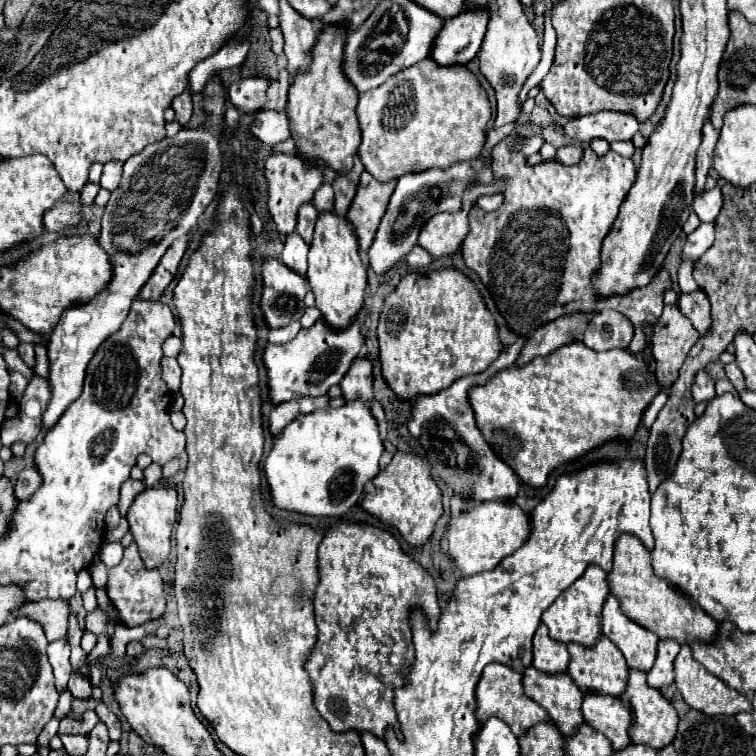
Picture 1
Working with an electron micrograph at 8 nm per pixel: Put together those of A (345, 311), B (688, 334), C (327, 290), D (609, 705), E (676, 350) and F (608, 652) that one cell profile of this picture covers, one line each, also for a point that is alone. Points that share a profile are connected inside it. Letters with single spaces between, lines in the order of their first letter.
A C
B E
D
F

